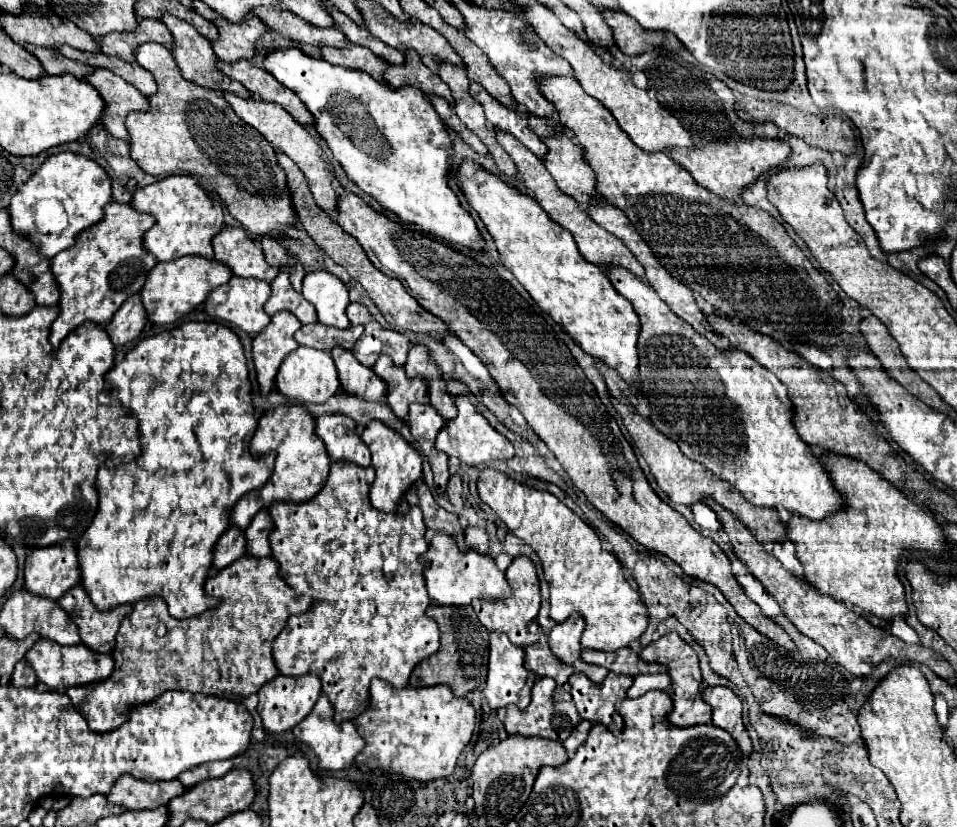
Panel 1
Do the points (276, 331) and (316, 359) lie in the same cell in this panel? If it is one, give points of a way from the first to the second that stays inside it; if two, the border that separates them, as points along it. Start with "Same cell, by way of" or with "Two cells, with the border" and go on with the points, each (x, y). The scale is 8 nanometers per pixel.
Two cells, with the border (275, 388), (275, 378), (281, 362), (287, 357), (287, 354), (296, 350), (300, 345)

